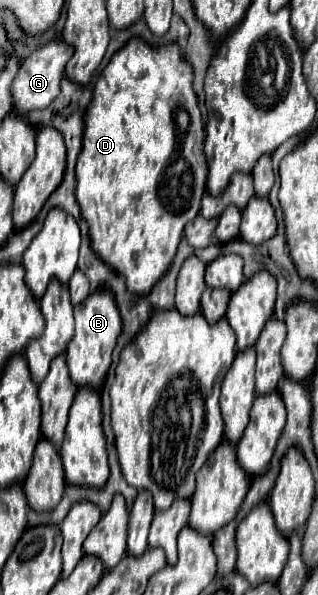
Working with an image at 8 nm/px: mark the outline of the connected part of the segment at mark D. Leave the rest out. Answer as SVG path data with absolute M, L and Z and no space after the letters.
M132 38L124 48L120 48L112 56L112 60L102 70L102 76L96 82L92 106L88 108L88 114L84 118L84 122L86 122L84 146L82 146L78 164L76 164L76 198L78 198L78 204L80 204L80 212L82 212L82 218L88 222L90 242L92 242L94 252L116 274L124 276L128 290L132 290L136 294L148 294L152 290L152 286L162 278L162 274L166 274L166 270L170 268L170 264L172 264L172 260L176 256L176 248L178 248L178 242L182 238L184 226L198 216L200 200L202 200L202 194L206 192L208 164L206 164L206 156L204 156L204 120L202 120L200 106L198 106L198 98L196 98L196 94L192 90L192 78L194 78L192 66L180 56L176 44L152 48L142 38Z

